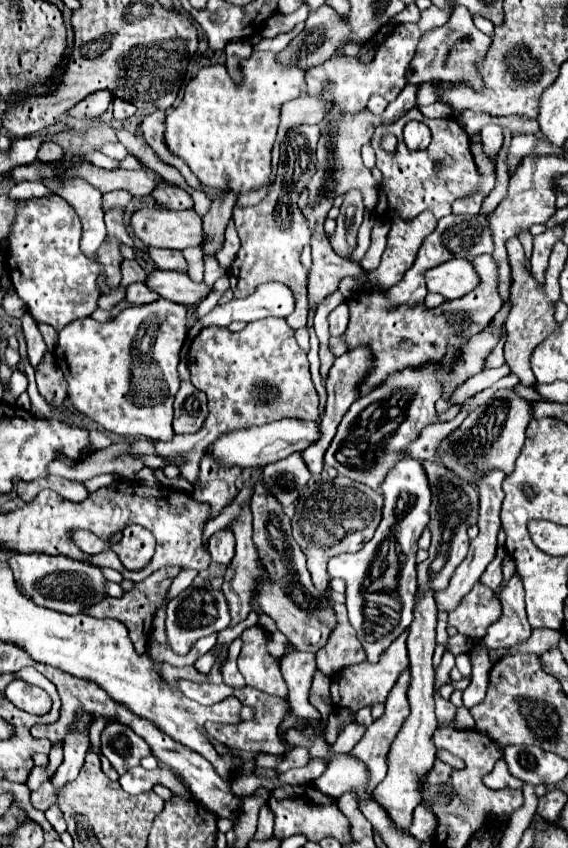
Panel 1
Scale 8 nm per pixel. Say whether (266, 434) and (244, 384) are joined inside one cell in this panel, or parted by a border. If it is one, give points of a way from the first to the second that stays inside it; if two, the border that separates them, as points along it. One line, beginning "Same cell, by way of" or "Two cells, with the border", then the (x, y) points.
Two cells, with the border (205, 455), (204, 452), (208, 449), (208, 446), (211, 446), (225, 433), (247, 429), (247, 427), (266, 425), (267, 423), (288, 418), (319, 421)

